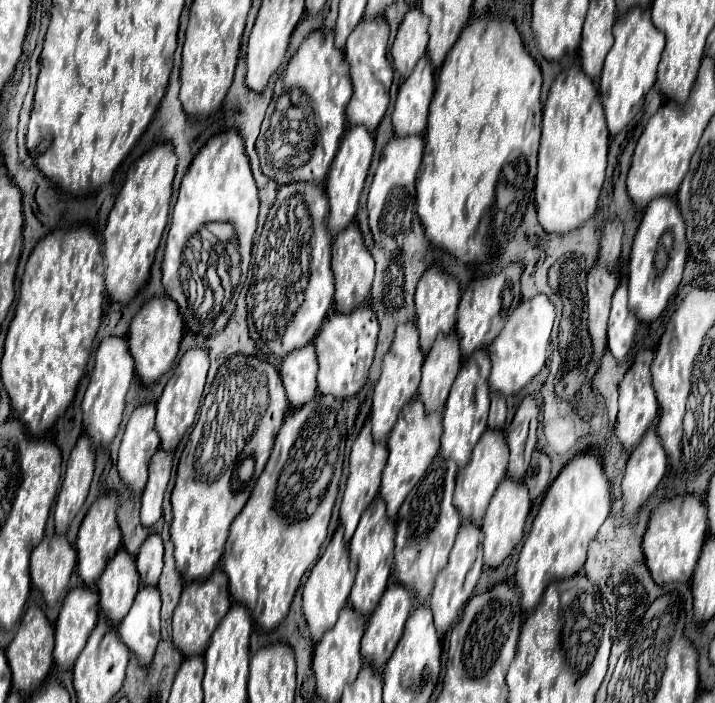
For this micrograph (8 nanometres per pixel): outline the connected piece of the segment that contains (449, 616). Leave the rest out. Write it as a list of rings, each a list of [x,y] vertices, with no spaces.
[[[464,521],[460,525],[460,531],[458,531],[458,537],[456,537],[456,543],[452,547],[452,553],[450,553],[450,561],[446,565],[444,571],[440,571],[440,575],[436,577],[436,585],[434,585],[434,591],[430,595],[430,609],[434,613],[434,623],[436,623],[436,629],[438,629],[438,635],[444,637],[446,631],[458,621],[460,617],[460,611],[464,609],[464,605],[468,603],[468,595],[464,593],[464,581],[466,581],[466,575],[468,571],[472,569],[474,561],[476,561],[476,555],[478,555],[478,547],[480,547],[480,539],[482,539],[482,531],[476,523],[472,521]]]

